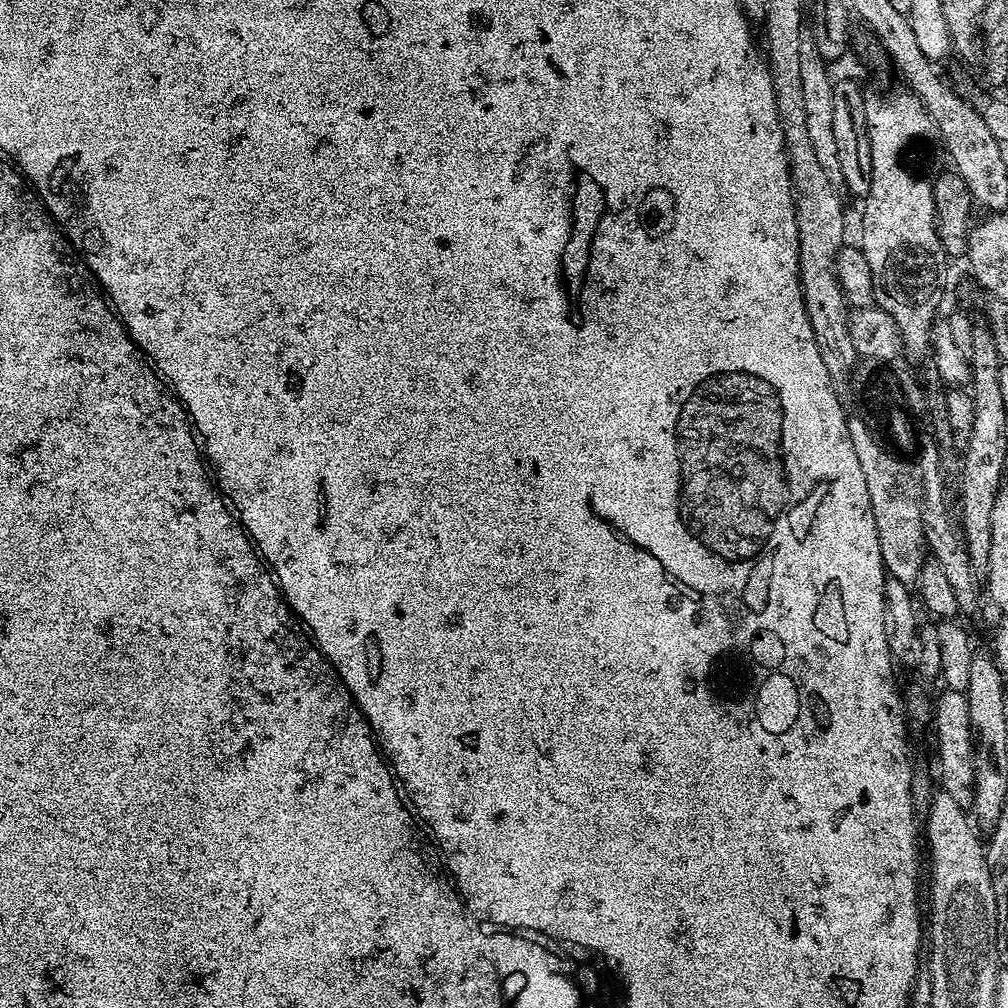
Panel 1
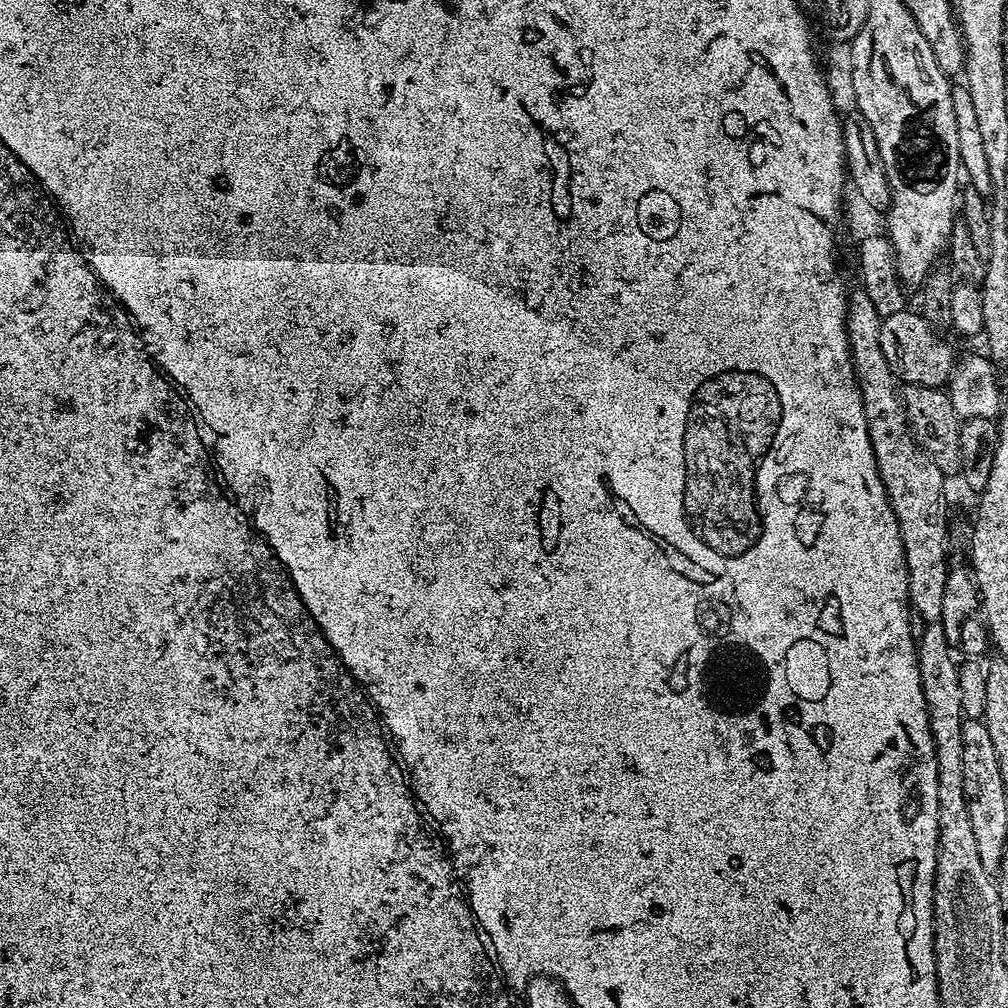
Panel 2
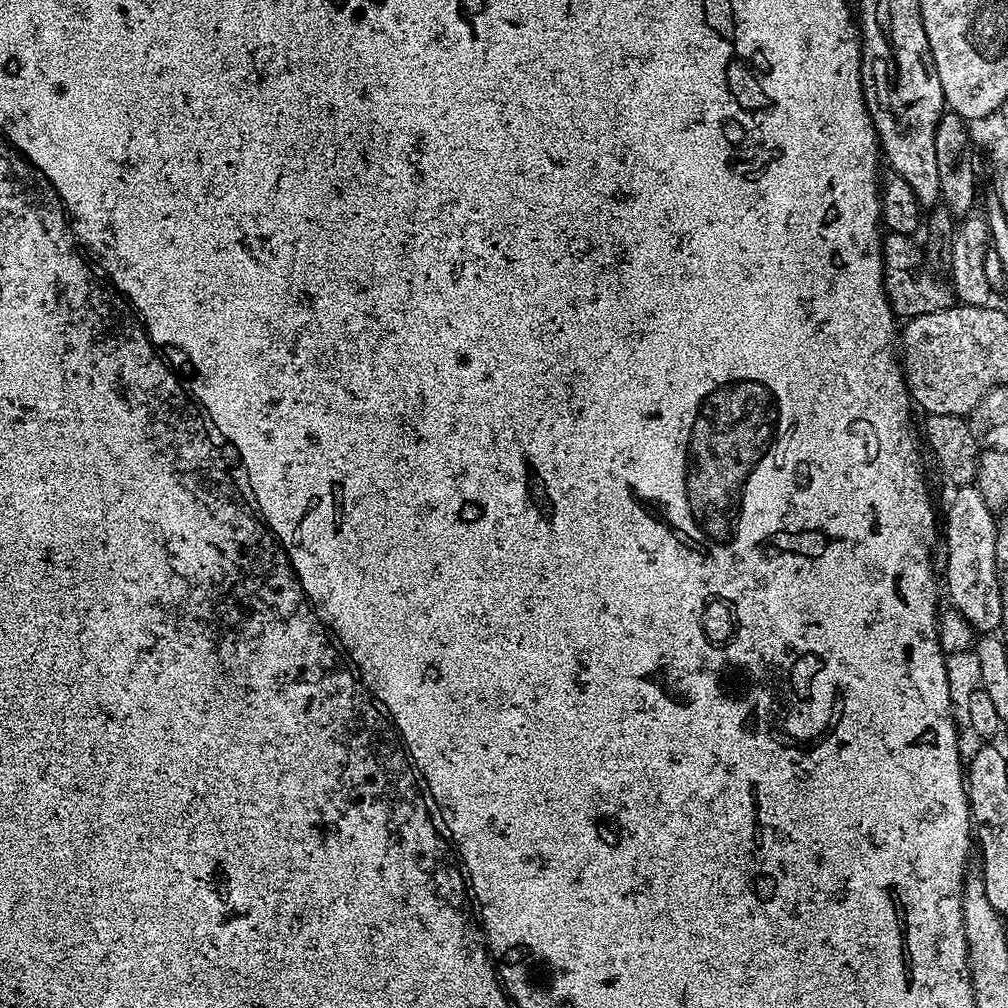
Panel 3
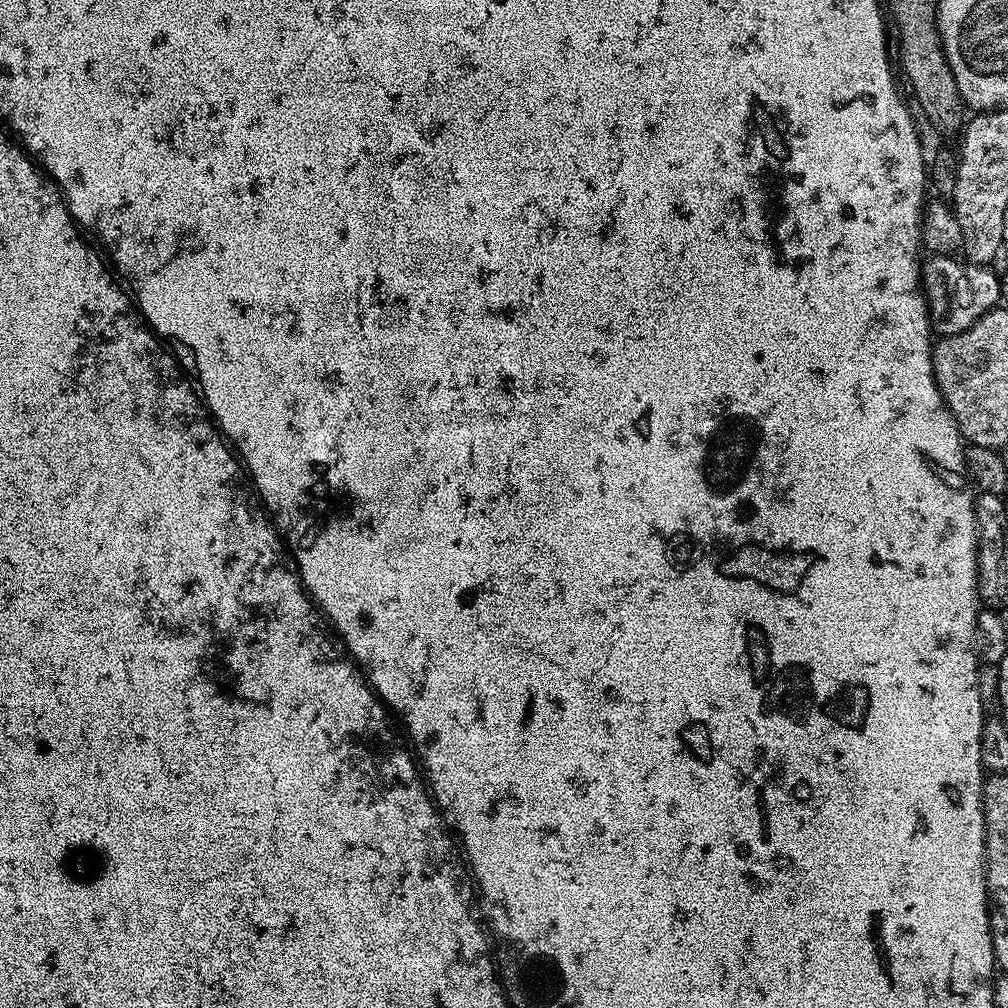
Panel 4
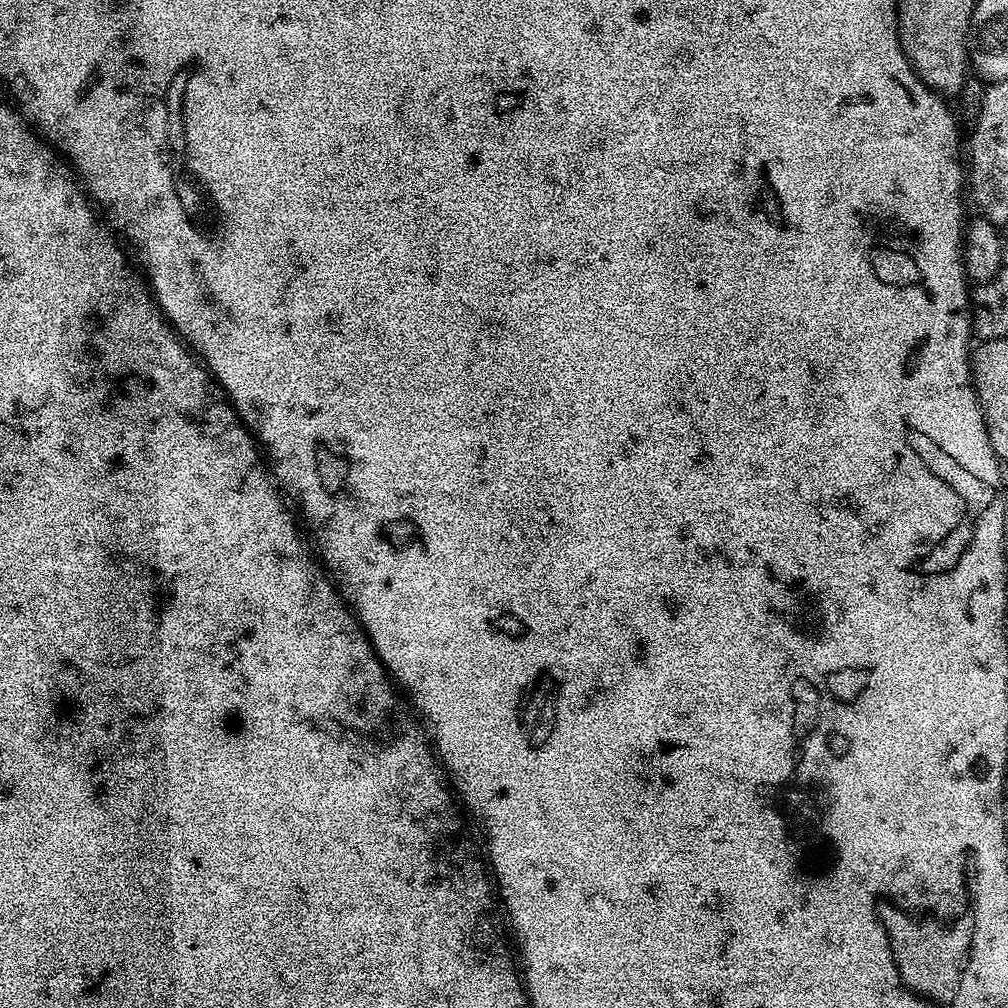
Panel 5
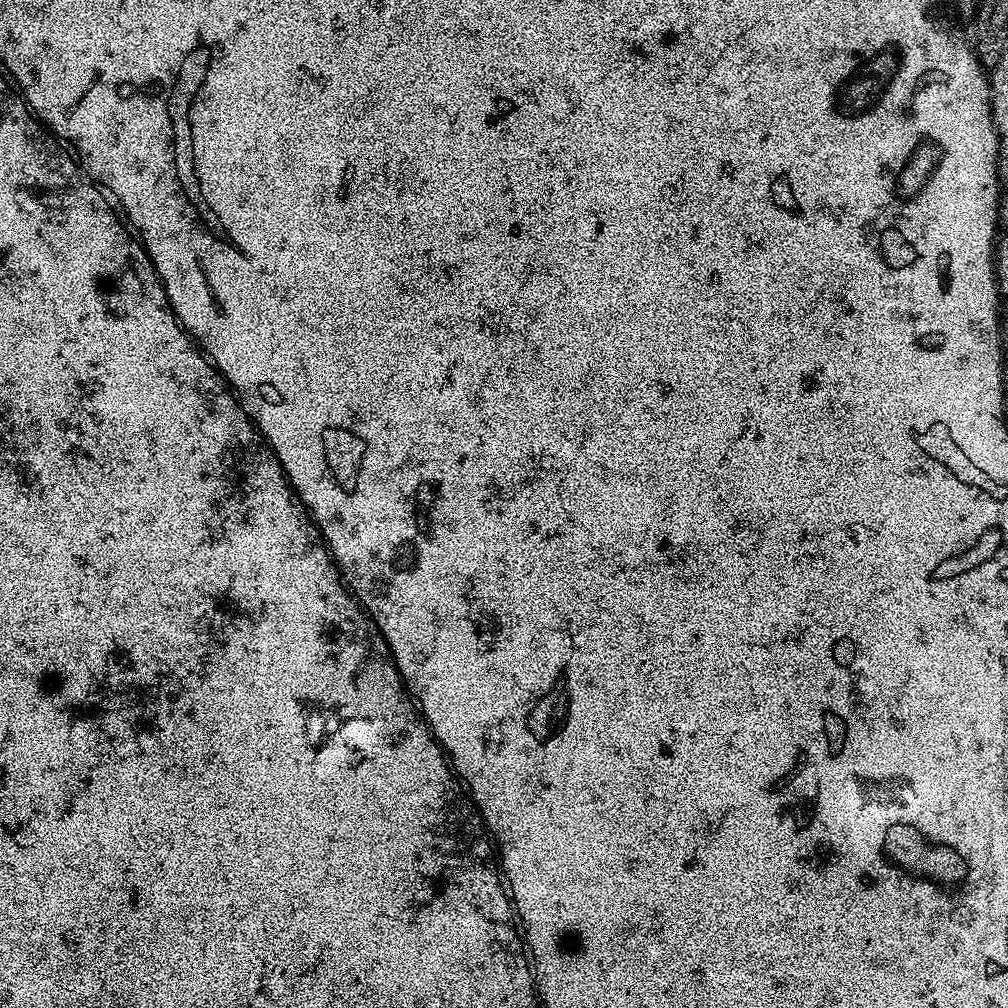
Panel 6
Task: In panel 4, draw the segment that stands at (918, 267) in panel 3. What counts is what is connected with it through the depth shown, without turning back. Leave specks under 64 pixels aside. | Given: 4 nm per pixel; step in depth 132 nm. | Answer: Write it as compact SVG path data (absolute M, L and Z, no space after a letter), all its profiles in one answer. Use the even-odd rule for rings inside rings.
M932 254L927 258L920 269L920 282L933 321L945 320L952 332L961 332L1000 304L1000 276L992 273L991 267L963 264L952 254Z

